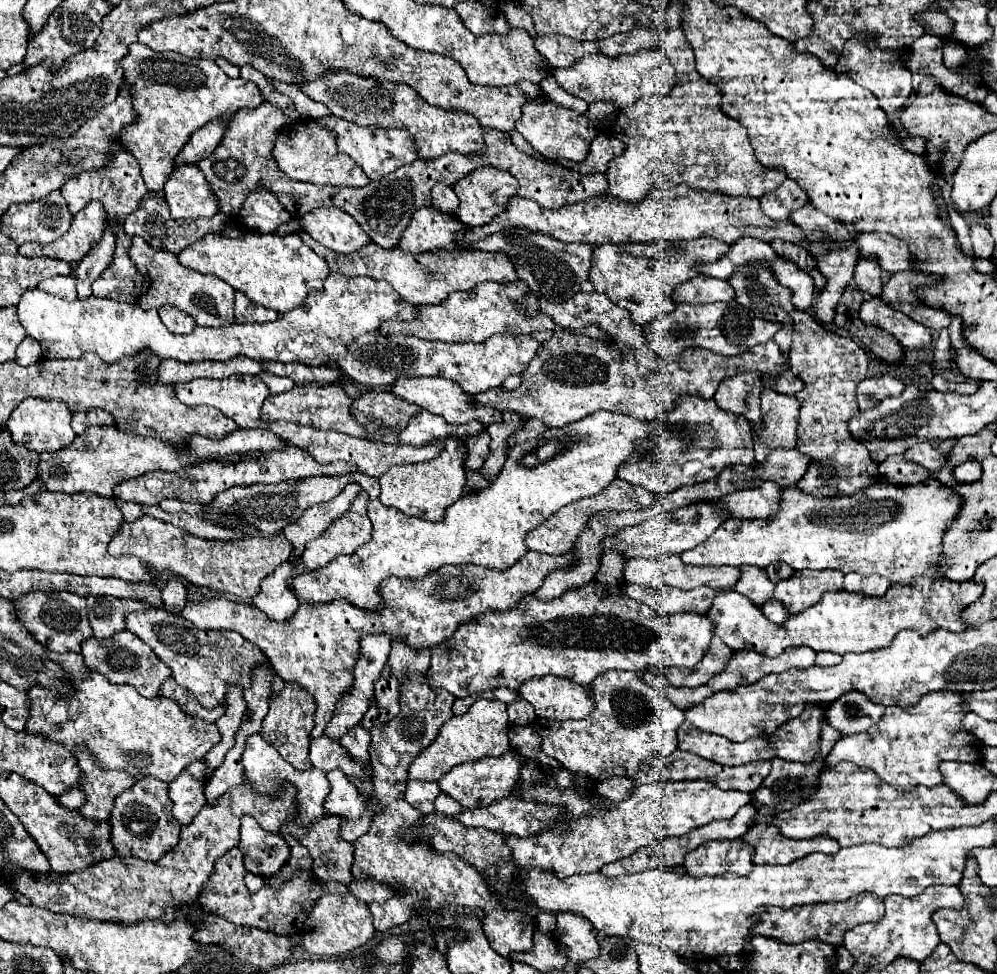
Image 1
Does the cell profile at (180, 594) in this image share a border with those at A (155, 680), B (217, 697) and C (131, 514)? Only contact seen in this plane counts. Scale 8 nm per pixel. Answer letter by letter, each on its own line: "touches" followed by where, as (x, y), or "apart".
A: apart
B: touches (169, 611)
C: apart

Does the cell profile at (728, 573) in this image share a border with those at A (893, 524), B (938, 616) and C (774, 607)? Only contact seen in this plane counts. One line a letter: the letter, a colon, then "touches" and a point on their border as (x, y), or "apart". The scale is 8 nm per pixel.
A: touches (705, 565)
B: touches (726, 590)
C: apart

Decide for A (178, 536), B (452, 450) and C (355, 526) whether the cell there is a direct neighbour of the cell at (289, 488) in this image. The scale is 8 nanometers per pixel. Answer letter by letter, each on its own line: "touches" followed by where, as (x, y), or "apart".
A: touches (268, 536)
B: touches (379, 488)
C: touches (366, 493)

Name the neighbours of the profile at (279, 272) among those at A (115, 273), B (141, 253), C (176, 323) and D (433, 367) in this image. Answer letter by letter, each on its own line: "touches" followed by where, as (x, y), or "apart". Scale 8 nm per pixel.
A: apart
B: touches (205, 273)
C: apart
D: touches (307, 295)

